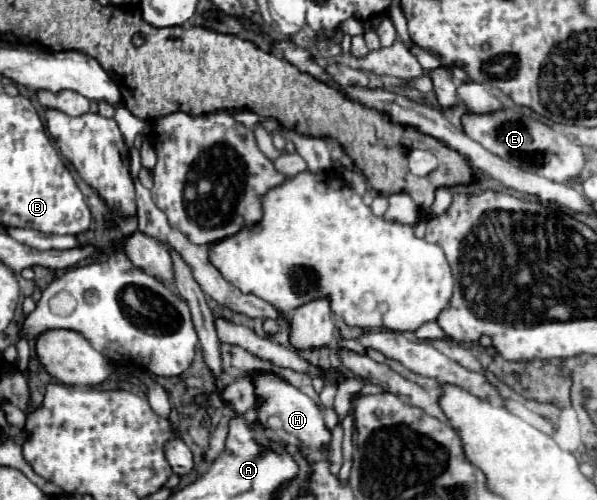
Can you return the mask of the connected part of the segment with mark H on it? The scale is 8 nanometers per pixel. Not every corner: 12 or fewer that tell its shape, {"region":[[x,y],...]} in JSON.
{"region":[[274,372],[254,374],[262,426],[298,450],[332,434],[322,410]]}

